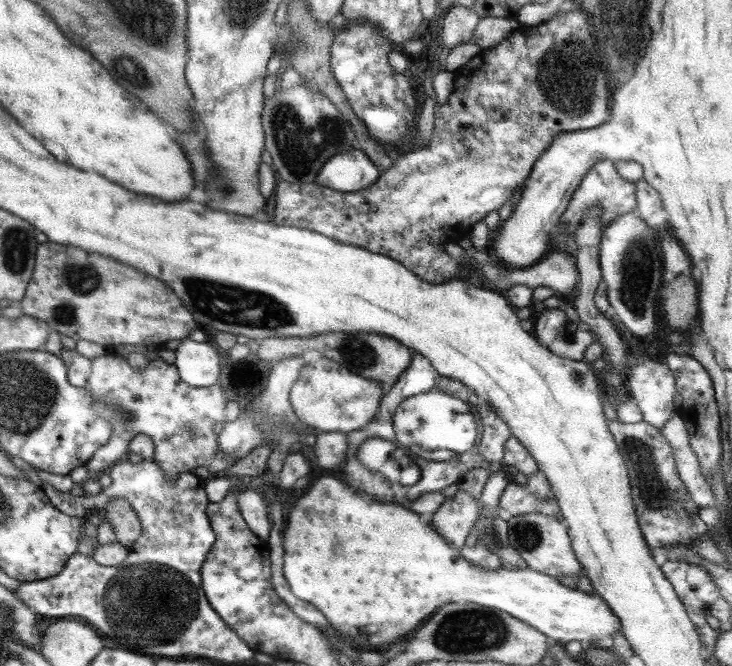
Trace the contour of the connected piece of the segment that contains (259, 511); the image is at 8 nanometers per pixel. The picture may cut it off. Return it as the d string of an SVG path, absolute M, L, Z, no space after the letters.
M251 489L236 493L236 505L247 528L263 541L267 541L272 526L267 505L269 500Z

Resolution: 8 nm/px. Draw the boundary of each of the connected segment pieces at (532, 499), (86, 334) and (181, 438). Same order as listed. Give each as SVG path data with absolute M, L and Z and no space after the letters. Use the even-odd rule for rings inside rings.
M511 482L505 486L498 505L505 520L520 514L554 515L558 511L556 498L551 492L547 493L545 498L539 498L530 493L525 486Z
M55 242L37 244L34 267L24 295L19 300L21 314L42 320L51 331L77 340L99 344L103 348L124 344L125 346L141 344L157 348L169 340L185 338L186 334L199 326L190 312L179 302L175 293L160 280L152 276L123 266L107 256L89 254L71 246L57 246Z
M63 349L58 357L66 364L67 382L75 388L87 391L94 400L92 409L104 418L112 428L108 441L100 446L89 459L85 467L97 470L100 474L106 472L109 465L115 463L121 454L127 452L128 440L135 434L146 434L153 443L152 461L163 471L164 477L173 482L181 473L193 472L197 466L205 466L209 473L224 471L239 458L224 453L218 445L218 434L227 417L227 392L221 386L211 385L207 388L193 388L180 380L176 366L165 363L162 359L148 360L142 369L131 368L127 361L118 355L103 354L93 359L83 357L79 353ZM183 424L193 424L195 434L185 432Z

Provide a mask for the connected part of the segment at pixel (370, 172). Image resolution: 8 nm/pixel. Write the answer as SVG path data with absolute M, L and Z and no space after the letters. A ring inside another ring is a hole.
M354 145L347 152L328 158L315 182L337 192L355 192L377 180L381 173L368 156Z

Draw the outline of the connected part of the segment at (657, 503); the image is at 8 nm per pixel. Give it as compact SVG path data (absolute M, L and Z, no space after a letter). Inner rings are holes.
M607 420L607 426L627 469L631 502L647 547L691 546L704 534L707 526L699 519L699 507L690 499L678 477L675 459L667 441L658 429L642 420L633 424Z

